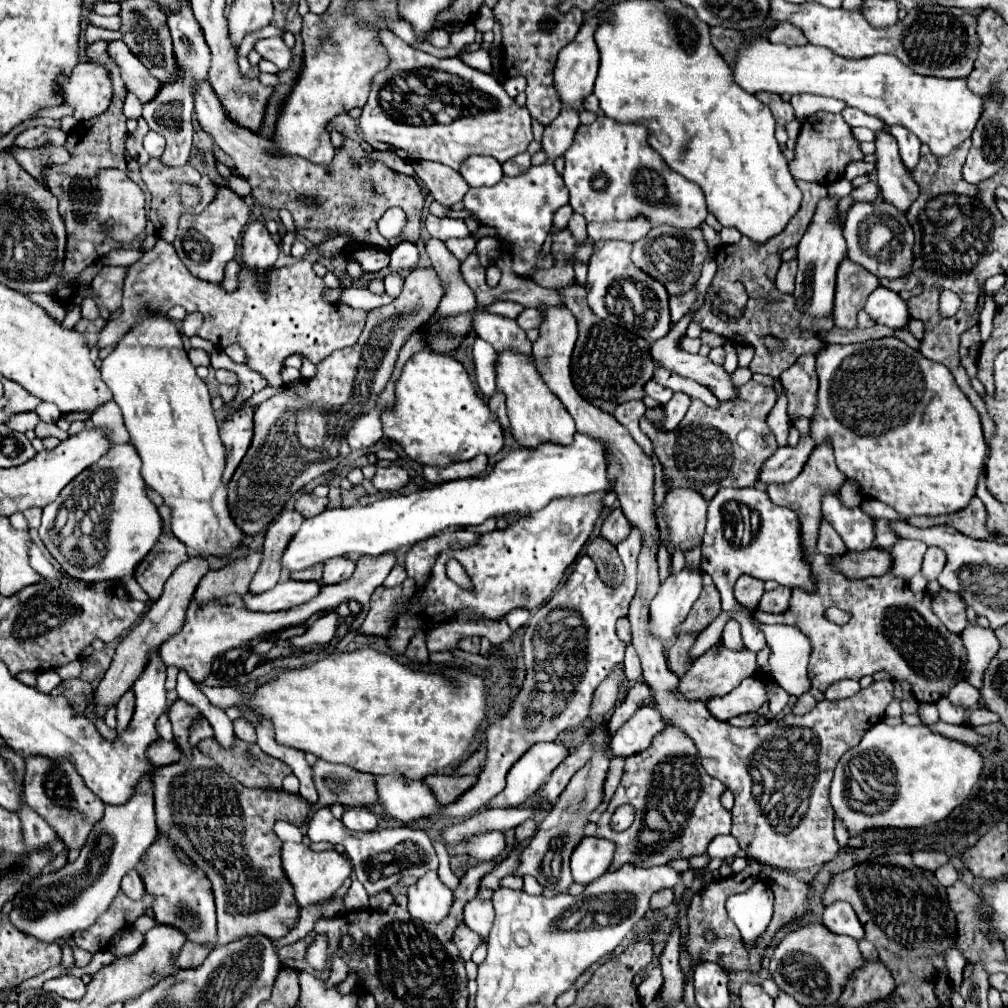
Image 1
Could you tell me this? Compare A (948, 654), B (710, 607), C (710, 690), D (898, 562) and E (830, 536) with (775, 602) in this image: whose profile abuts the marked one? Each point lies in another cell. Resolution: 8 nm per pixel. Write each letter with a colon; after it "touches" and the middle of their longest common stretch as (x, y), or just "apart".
A: touches (782, 611)
B: apart
C: apart
D: apart
E: apart

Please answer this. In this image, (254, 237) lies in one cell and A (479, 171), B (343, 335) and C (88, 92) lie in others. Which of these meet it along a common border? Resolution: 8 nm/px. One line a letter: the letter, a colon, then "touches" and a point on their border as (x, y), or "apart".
A: apart
B: touches (256, 269)
C: apart

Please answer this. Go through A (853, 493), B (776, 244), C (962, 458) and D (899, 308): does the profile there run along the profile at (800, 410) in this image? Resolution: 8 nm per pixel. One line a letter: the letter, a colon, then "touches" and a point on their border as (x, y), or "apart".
A: apart
B: touches (795, 361)
C: touches (817, 388)
D: apart

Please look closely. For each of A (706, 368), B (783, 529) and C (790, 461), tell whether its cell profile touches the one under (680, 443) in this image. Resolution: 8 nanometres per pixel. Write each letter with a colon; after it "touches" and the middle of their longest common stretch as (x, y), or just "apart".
A: touches (731, 398)
B: touches (731, 487)
C: touches (762, 463)

